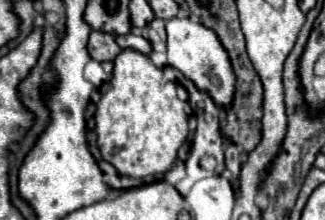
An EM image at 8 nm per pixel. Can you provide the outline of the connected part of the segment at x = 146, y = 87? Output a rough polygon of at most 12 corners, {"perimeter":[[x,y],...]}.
{"perimeter":[[124,49],[94,115],[126,177],[166,173],[188,137],[176,83]]}

